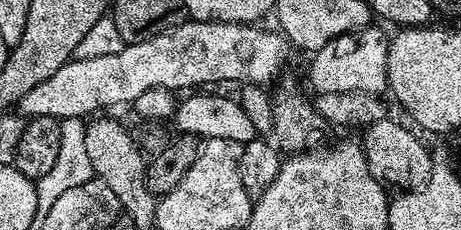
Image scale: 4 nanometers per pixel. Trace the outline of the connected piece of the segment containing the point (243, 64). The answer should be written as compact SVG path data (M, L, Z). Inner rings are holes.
M187 19L142 41L127 43L118 53L92 60L70 59L53 76L27 92L21 98L18 110L28 118L83 119L88 112L100 108L129 105L140 94L156 87L186 92L228 80L268 84L283 73L288 50L290 44L282 34L264 30L262 26Z

